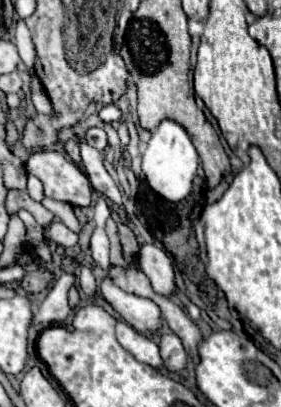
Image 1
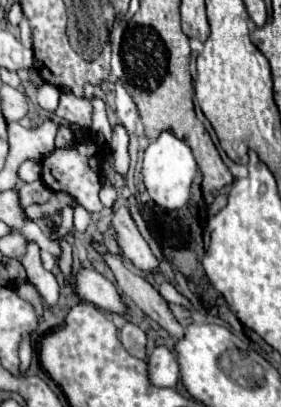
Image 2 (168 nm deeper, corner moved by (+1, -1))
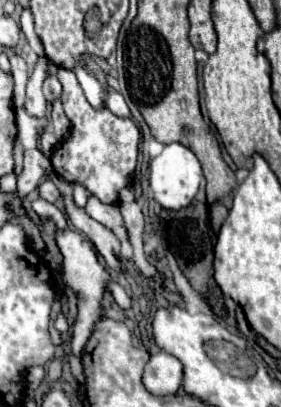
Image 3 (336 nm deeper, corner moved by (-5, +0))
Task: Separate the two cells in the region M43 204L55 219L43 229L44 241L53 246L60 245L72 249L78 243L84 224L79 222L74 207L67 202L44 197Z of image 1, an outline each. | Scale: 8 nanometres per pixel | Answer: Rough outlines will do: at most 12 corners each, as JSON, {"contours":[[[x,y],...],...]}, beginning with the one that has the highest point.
{"contours":[[[48,197],[40,204],[78,235],[84,224],[71,204]],[[54,219],[43,229],[44,241],[72,249],[78,234]]]}

